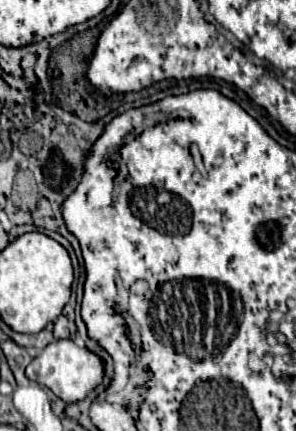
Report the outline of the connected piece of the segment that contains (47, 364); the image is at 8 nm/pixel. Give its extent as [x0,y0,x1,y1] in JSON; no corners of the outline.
[26,340,104,404]

